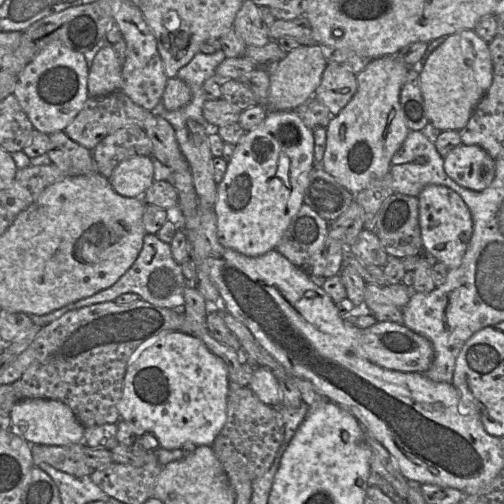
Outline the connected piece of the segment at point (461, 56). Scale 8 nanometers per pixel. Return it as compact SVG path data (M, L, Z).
M462 30L447 36L426 60L420 88L429 123L440 132L462 130L491 86L494 65L488 44L474 30Z

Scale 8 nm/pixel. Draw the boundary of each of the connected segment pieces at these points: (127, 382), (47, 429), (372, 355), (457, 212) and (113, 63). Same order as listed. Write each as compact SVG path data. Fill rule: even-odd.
M167 331L147 343L146 348L142 349L129 364L124 377L122 395L118 402L118 411L120 414L120 420L124 420L136 427L137 429L135 431L137 433L150 433L155 436L158 440L159 447L165 449L178 449L187 442L194 443L196 446L211 446L226 423L229 392L230 382L228 368L220 357L212 353L201 339L192 334L187 334L182 331Z
M27 398L16 402L9 413L13 430L30 444L69 445L80 443L85 426L72 410L57 399Z
M376 322L361 331L360 345L364 356L380 367L400 372L425 373L433 362L434 349L431 342L401 323Z
M441 185L426 186L417 198L423 253L435 257L449 270L459 267L473 234L469 208L456 192Z
M113 45L103 47L95 56L88 75L91 97L108 95L121 90L122 64Z

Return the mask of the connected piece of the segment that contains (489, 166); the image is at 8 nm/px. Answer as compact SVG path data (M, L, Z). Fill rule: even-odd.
M458 145L444 158L443 166L448 177L472 191L486 189L496 173L496 160L477 145Z

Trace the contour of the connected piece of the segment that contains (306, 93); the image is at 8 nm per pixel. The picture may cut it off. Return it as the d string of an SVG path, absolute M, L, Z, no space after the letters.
M318 44L300 46L273 67L265 67L270 76L268 105L271 110L293 111L314 97L327 65L326 52Z

